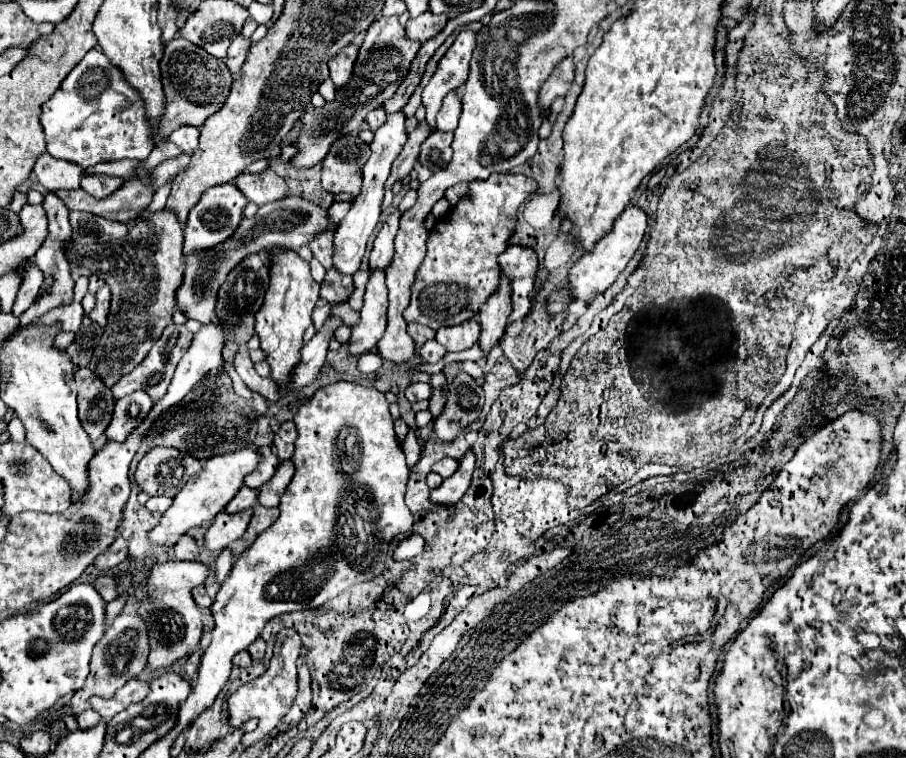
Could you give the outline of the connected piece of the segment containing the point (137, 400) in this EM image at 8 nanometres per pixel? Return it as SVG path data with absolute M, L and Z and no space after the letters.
M136 391L124 399L116 401L112 421L106 427L106 439L108 441L126 441L128 435L144 421L144 417L150 413L150 399L144 395L144 391Z

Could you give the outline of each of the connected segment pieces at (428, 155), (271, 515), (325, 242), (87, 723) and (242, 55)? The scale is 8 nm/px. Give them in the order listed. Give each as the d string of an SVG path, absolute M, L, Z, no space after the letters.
M434 129L432 135L422 143L420 147L420 163L422 167L430 169L430 171L440 171L446 167L446 163L452 159L452 133L448 131L438 131Z
M256 503L252 509L254 509L254 513L252 513L252 519L250 519L250 525L248 525L244 537L230 545L230 549L234 551L234 555L240 555L244 549L248 549L254 543L254 539L264 529L268 529L276 521L276 517L280 515L280 509L278 507L264 507L260 503Z
M324 231L324 233L318 233L308 243L314 259L318 259L324 265L324 269L332 267L332 239L334 239L334 233L332 231Z
M86 709L86 711L82 711L80 715L74 715L74 719L76 719L76 723L78 723L78 727L80 727L80 729L88 729L88 727L96 725L102 717L100 717L100 715L96 715L92 709Z
M236 37L236 39L232 41L232 45L230 45L230 49L228 49L228 57L224 59L224 63L226 63L226 67L230 69L232 77L238 75L242 63L244 63L244 59L246 59L248 47L250 47L250 41L244 39L244 37Z

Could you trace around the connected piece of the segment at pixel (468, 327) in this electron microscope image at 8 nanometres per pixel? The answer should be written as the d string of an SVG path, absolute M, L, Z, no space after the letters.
M472 317L460 325L450 325L450 327L440 327L436 331L436 341L446 347L446 351L464 351L476 343L480 335L480 325Z

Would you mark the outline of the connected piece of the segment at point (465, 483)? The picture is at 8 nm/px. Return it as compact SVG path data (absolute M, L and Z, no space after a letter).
M468 449L466 455L460 459L458 471L452 477L444 479L444 483L430 493L432 503L436 503L436 505L454 505L454 503L458 503L460 497L470 487L472 471L474 471L474 451Z

